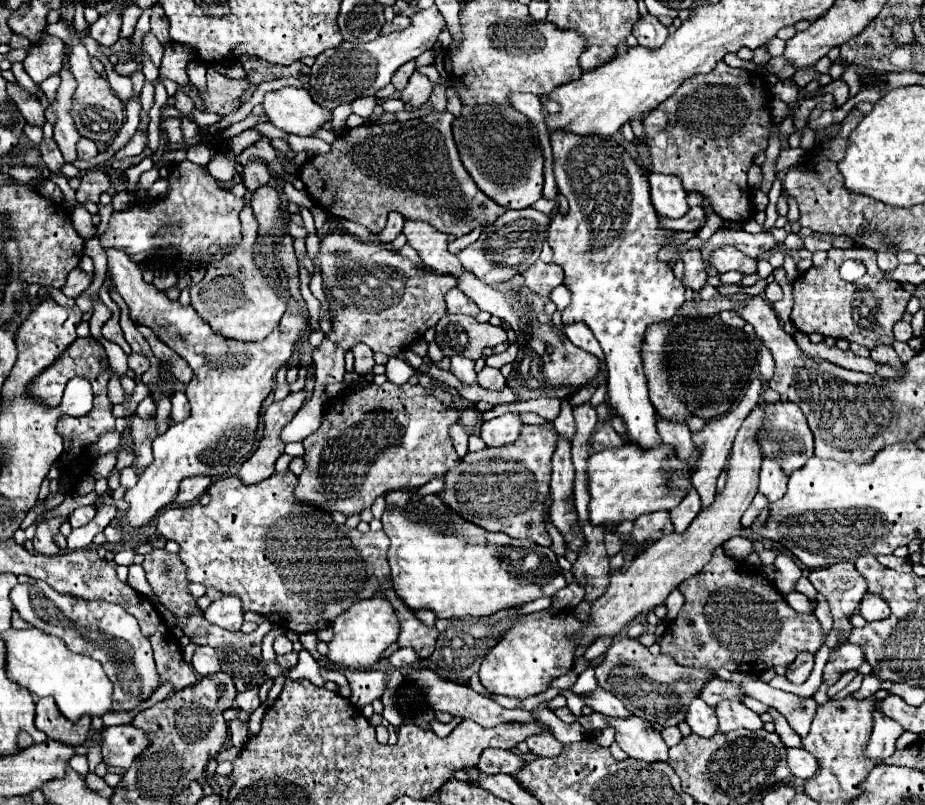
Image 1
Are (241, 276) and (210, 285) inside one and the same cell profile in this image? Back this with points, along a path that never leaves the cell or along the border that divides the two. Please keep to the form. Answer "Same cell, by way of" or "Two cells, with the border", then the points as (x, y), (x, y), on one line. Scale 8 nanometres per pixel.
Same cell, by way of (225, 283)

